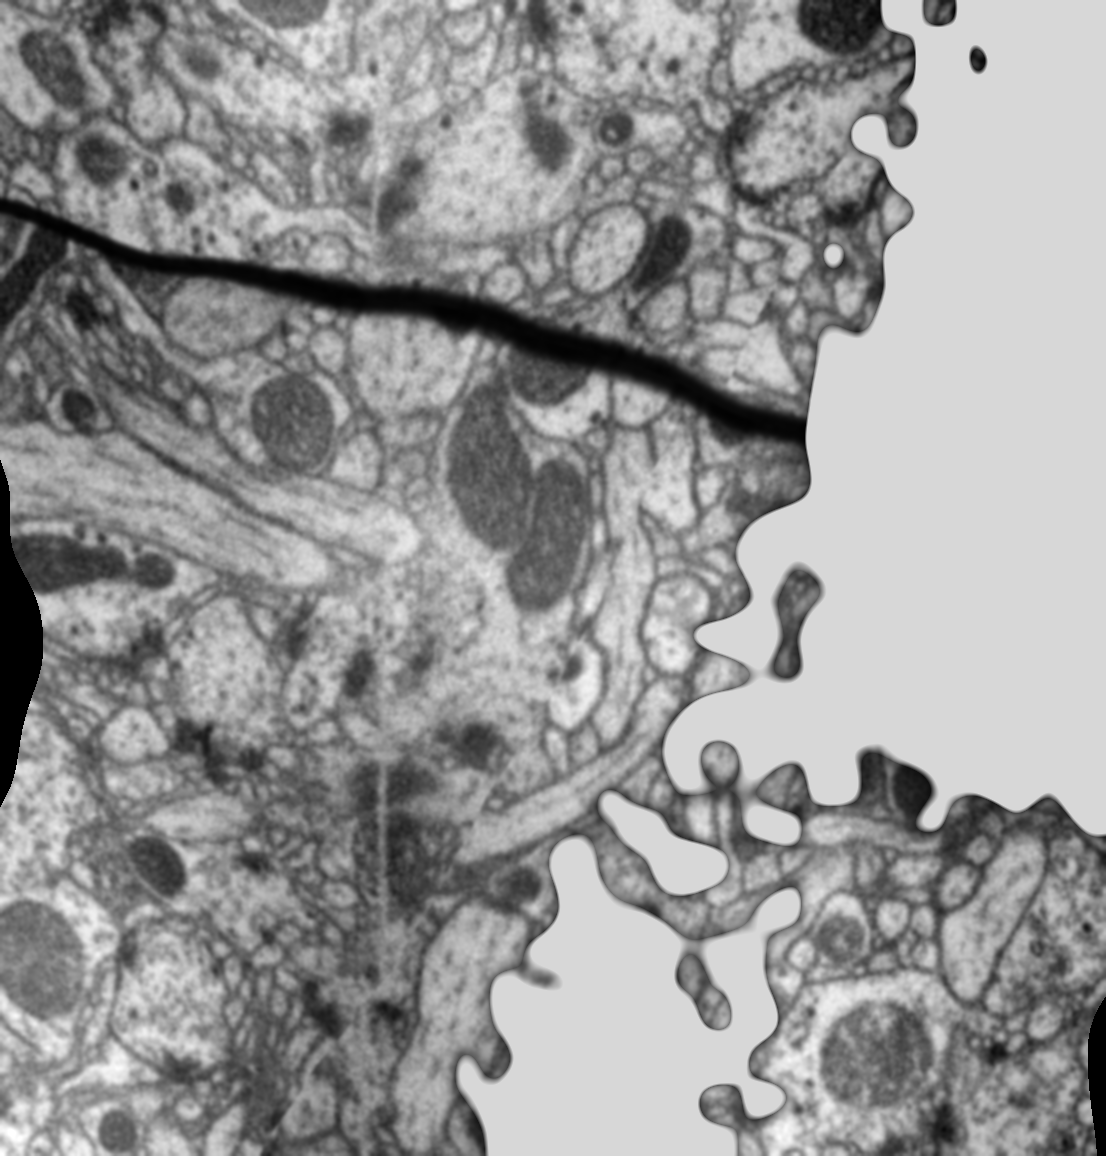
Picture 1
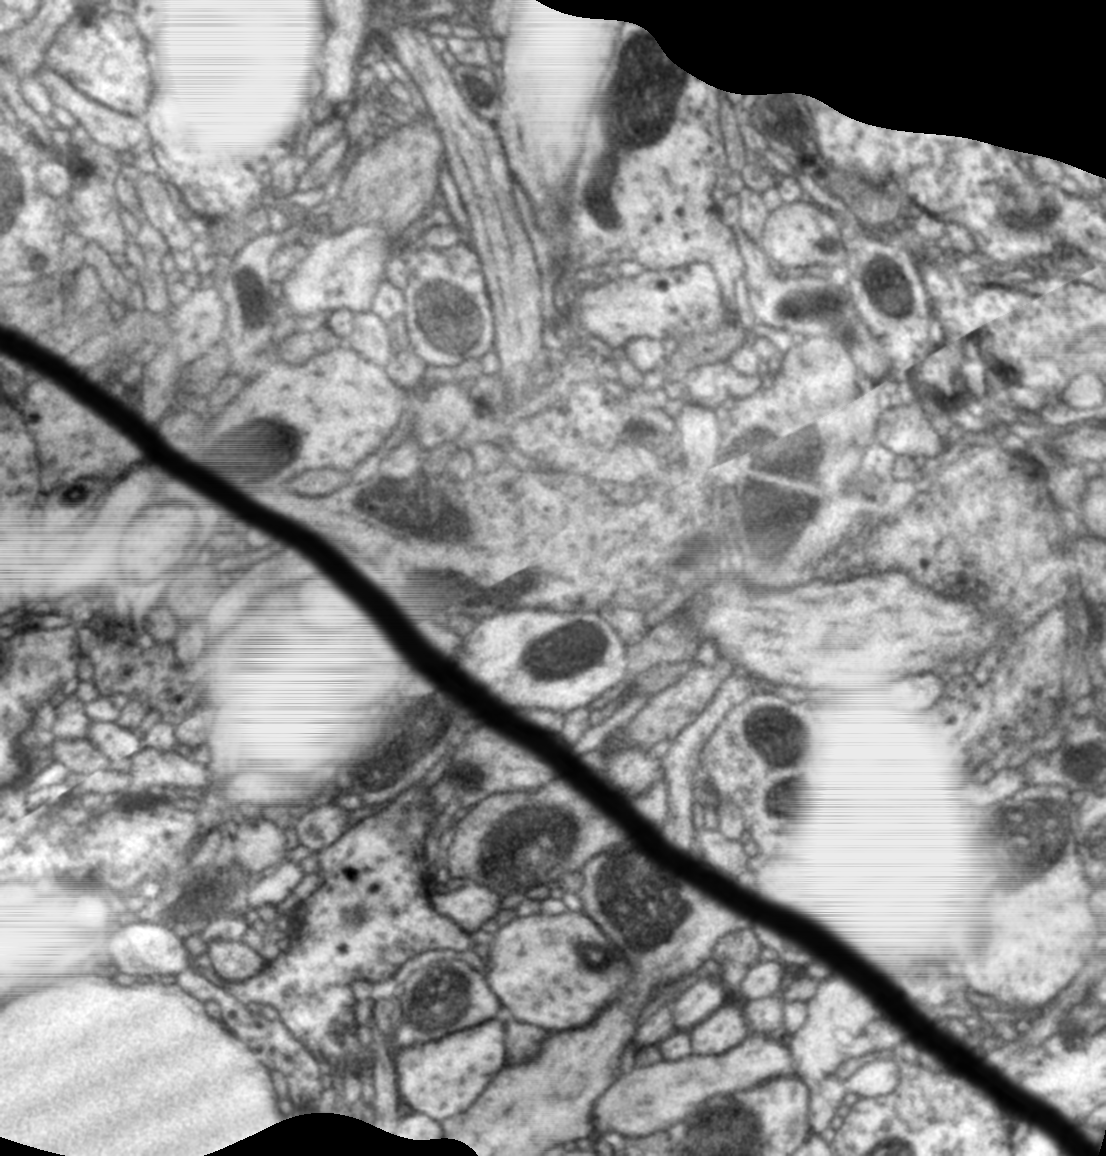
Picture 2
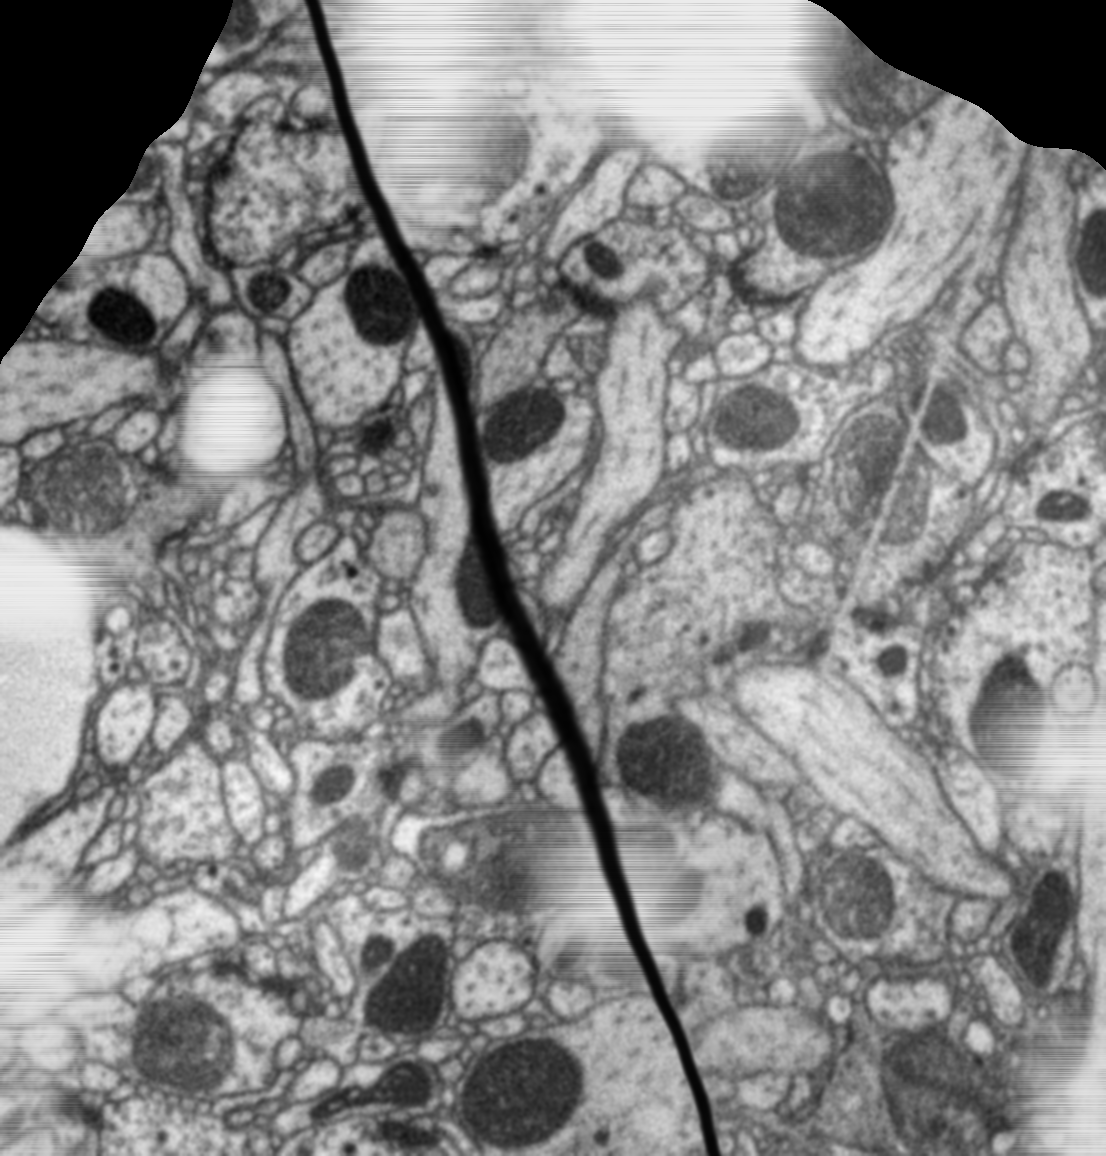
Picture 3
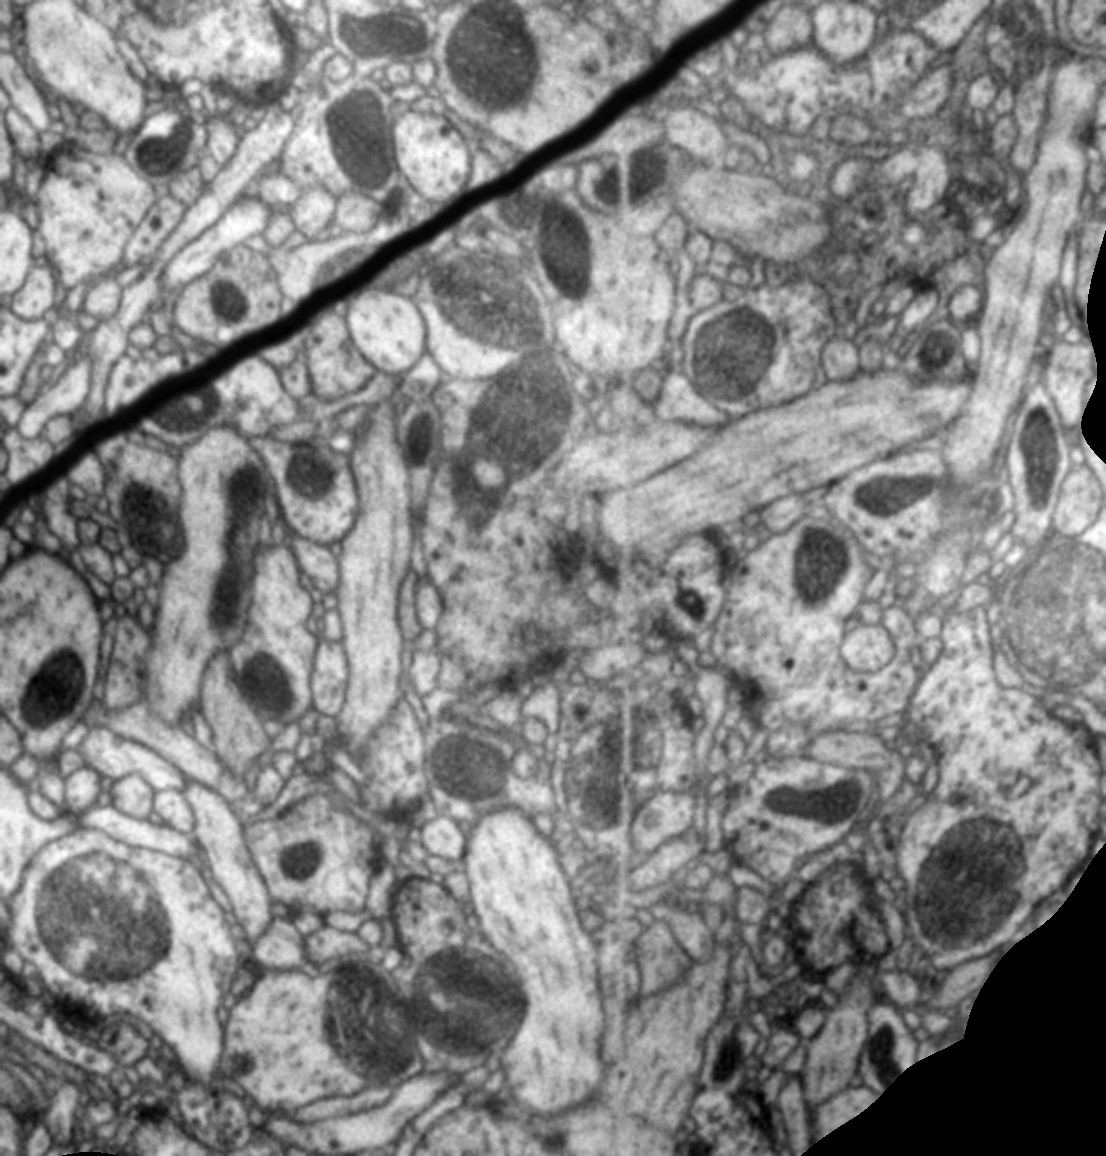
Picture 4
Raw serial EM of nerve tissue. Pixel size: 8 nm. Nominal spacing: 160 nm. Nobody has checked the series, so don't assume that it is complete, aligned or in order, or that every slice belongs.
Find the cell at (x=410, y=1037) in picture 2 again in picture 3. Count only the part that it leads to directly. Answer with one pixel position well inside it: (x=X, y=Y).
(x=247, y=493)

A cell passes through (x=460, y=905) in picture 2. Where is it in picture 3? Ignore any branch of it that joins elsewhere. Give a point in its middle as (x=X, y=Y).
(x=313, y=544)

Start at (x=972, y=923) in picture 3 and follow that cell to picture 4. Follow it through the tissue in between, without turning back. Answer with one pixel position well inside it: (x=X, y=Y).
(x=841, y=358)

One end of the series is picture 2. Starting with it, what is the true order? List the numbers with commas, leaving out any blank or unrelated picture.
2, 1, 4, 3

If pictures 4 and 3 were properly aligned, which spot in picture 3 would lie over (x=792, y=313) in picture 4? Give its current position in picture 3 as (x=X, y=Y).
(x=888, y=961)

